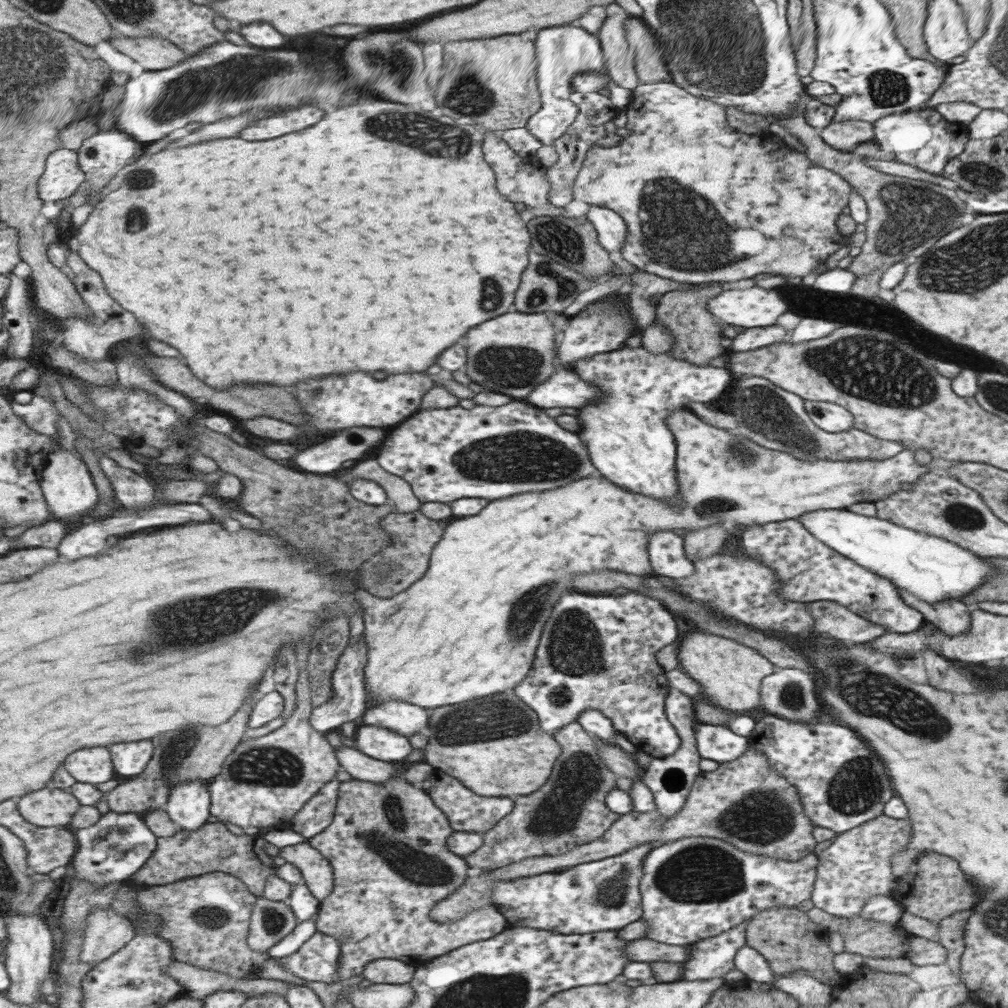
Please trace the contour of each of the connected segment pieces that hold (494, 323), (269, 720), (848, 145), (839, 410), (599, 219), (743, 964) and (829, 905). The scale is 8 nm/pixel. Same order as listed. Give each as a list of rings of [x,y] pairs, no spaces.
[[[508,312],[482,324],[482,328],[474,328],[474,332],[466,336],[466,374],[492,392],[516,400],[526,398],[538,384],[553,376],[550,372],[554,370],[554,326],[548,322],[547,315]]]
[[[277,690],[259,698],[262,700],[256,702],[249,726],[262,732],[277,724],[278,719],[285,713],[287,704],[285,696]]]
[[[864,120],[832,122],[820,130],[826,144],[833,145],[841,152],[853,151],[857,144],[874,140],[874,127]]]
[[[806,400],[805,408],[808,410],[814,424],[817,424],[826,432],[839,433],[853,427],[853,414],[839,404]]]
[[[589,206],[586,216],[594,225],[600,246],[606,251],[622,252],[627,239],[627,226],[625,220],[613,210],[601,206]]]
[[[744,945],[737,954],[737,969],[743,972],[746,979],[775,986],[776,974],[769,961],[757,949]]]
[[[882,814],[850,831],[838,833],[834,842],[820,852],[813,906],[838,917],[860,914],[873,896],[893,896],[896,876],[892,874],[892,856],[913,838],[913,820]]]

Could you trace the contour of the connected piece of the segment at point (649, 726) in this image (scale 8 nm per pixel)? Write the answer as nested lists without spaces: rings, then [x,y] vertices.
[[[574,590],[561,596],[549,618],[537,647],[536,662],[527,678],[514,688],[515,694],[540,718],[540,728],[554,735],[567,724],[577,722],[582,713],[598,709],[611,720],[616,731],[628,738],[630,749],[656,759],[674,755],[681,748],[681,736],[669,720],[665,708],[671,688],[669,680],[660,668],[661,663],[656,662],[656,652],[678,638],[672,614],[662,608],[658,600],[640,596],[636,591],[615,596]]]

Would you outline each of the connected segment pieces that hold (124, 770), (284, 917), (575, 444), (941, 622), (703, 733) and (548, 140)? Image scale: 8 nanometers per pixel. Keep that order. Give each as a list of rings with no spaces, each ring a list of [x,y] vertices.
[[[154,740],[120,742],[112,746],[112,752],[114,752],[114,764],[120,775],[138,777],[146,773],[148,764],[154,759],[156,744]]]
[[[259,897],[254,908],[249,945],[256,951],[270,952],[299,925],[296,911],[287,901]]]
[[[512,402],[506,406],[476,405],[472,409],[460,407],[426,409],[410,416],[410,420],[398,423],[390,430],[380,446],[378,464],[400,478],[412,488],[421,503],[451,503],[460,498],[484,498],[496,500],[520,492],[552,490],[586,477],[597,477],[597,467],[589,456],[588,445],[575,432],[564,430],[544,410],[530,403]]]
[[[898,589],[900,595],[915,609],[919,609],[926,622],[937,626],[948,636],[965,635],[972,629],[971,612],[973,607],[958,599],[942,599],[940,603],[928,604],[907,590]]]
[[[696,723],[693,729],[701,759],[726,764],[737,760],[749,749],[747,737],[734,734],[728,727]]]
[[[562,25],[540,29],[534,39],[538,59],[538,88],[541,88],[541,110],[527,123],[528,130],[541,140],[543,145],[552,145],[577,122],[581,108],[570,99],[573,93],[571,80],[586,72],[602,72],[609,76],[610,65],[606,65],[605,51],[598,35],[586,29],[571,25]]]

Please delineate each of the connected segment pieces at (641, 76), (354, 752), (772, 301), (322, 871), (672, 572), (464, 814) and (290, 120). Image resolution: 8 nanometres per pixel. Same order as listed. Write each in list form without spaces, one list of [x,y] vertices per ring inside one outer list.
[[[634,16],[625,22],[626,42],[634,53],[634,70],[640,83],[668,81],[671,73],[664,63],[661,47],[656,43],[652,30]]]
[[[343,746],[337,750],[337,754],[341,765],[354,779],[385,783],[394,776],[400,776],[394,763],[375,760],[356,748]]]
[[[760,286],[746,290],[728,290],[722,296],[714,296],[714,316],[726,324],[754,328],[772,326],[786,312],[786,302],[774,292]]]
[[[312,843],[290,845],[280,849],[288,862],[302,870],[311,891],[324,902],[336,888],[336,874],[330,859]]]
[[[670,530],[650,535],[649,556],[656,576],[688,578],[696,571],[693,563],[685,557],[683,538]]]
[[[435,770],[428,780],[419,785],[429,794],[437,808],[444,810],[454,830],[483,834],[490,831],[500,820],[509,816],[514,808],[518,808],[516,798],[510,796],[479,796],[466,784],[464,786],[462,784],[456,777]]]
[[[304,105],[293,109],[281,110],[278,114],[252,124],[242,134],[246,140],[272,140],[290,132],[298,132],[318,124],[327,112],[315,105]]]

